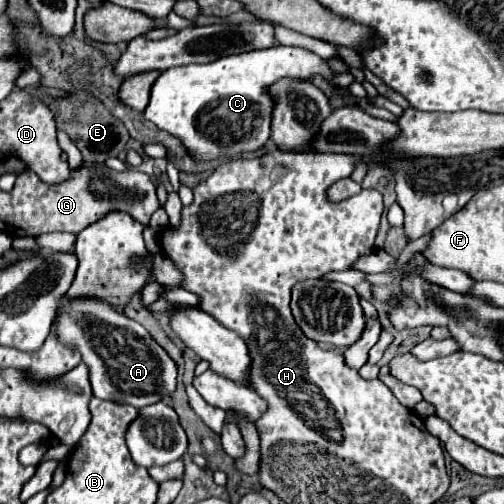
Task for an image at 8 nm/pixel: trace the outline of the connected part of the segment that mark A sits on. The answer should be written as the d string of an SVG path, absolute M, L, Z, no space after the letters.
M62 295L54 323L60 343L80 351L82 363L90 371L92 393L98 399L128 403L142 409L170 397L176 391L178 367L172 357L140 323L126 317L110 303L98 297L70 299L68 295Z

